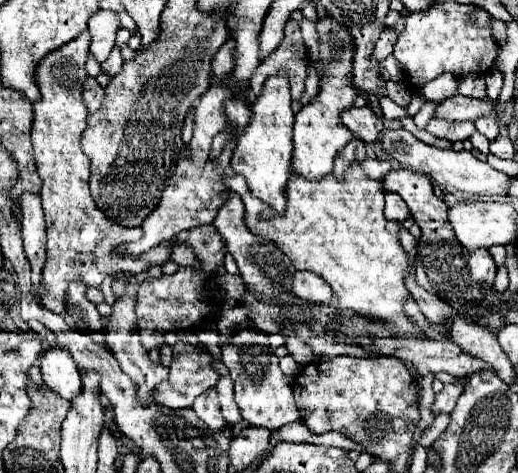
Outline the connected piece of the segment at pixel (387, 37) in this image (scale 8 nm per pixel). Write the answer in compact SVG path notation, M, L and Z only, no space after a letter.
M387 26L383 32L381 32L381 38L375 46L375 60L381 64L385 56L393 54L393 46L395 46L395 40L397 40L397 34Z

